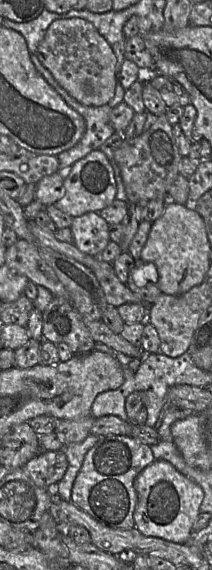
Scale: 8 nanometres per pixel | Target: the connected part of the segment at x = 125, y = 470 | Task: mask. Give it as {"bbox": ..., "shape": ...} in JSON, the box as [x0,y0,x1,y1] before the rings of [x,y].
{"bbox":[71,435,154,529],"shape":[[[123,435],[99,436],[98,442],[85,455],[72,488],[71,501],[107,527],[132,529],[137,504],[134,481],[154,460],[150,445],[137,439]]]}

